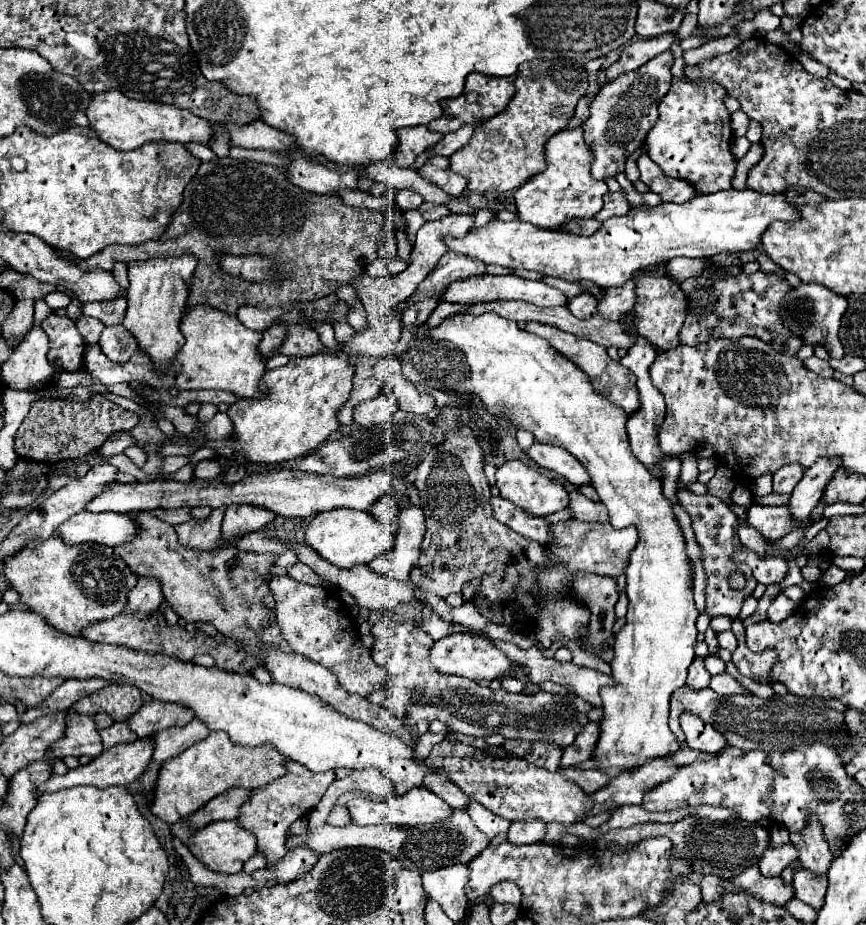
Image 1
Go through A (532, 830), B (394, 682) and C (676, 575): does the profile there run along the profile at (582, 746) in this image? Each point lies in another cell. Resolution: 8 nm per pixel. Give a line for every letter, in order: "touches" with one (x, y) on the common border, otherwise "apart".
A: apart
B: touches (576, 735)
C: touches (595, 740)

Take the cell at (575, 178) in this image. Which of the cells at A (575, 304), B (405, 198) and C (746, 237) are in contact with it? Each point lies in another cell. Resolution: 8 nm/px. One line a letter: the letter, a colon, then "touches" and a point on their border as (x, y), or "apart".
A: apart
B: apart
C: touches (537, 223)

